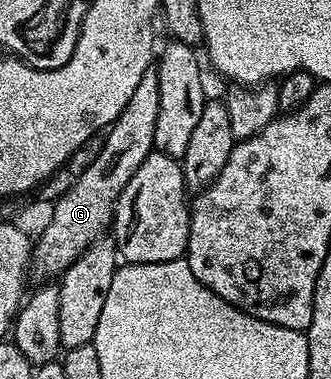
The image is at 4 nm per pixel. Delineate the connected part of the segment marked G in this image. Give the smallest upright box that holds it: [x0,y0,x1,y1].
[32,69,160,276]

